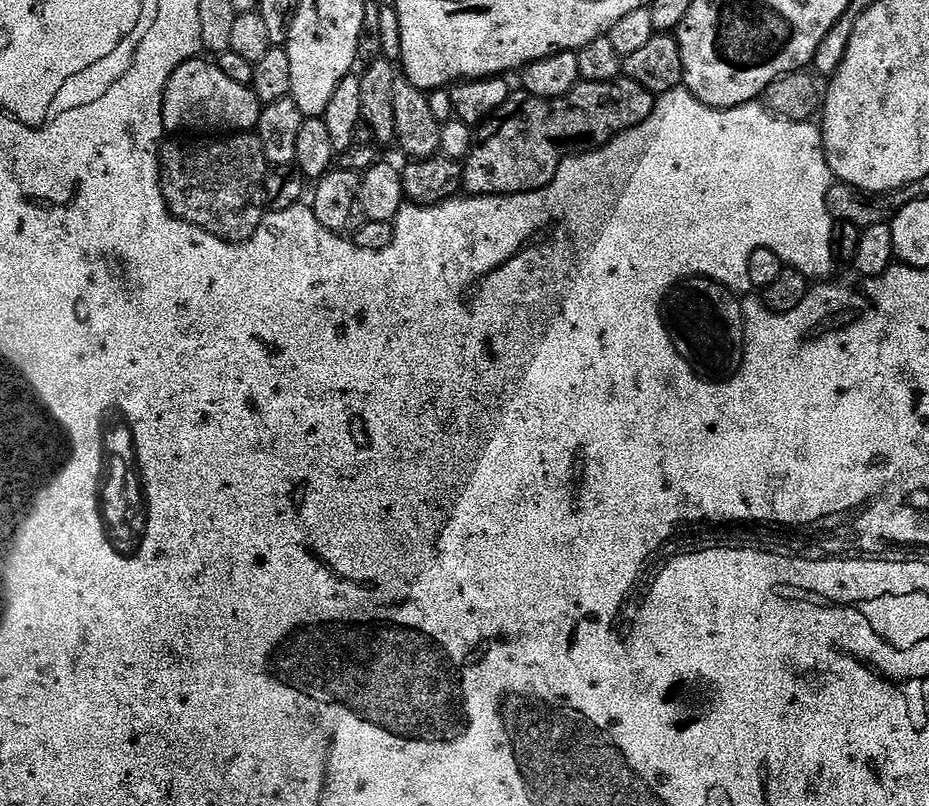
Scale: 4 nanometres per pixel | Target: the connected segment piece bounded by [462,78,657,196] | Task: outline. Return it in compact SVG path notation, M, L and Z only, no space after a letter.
M627 78L610 82L586 80L576 84L570 94L553 100L527 94L521 97L521 100L509 98L504 103L503 115L493 119L481 136L479 133L478 143L463 159L462 188L468 196L513 196L536 192L556 177L560 163L570 150L604 147L615 136L646 122L657 102L657 97L646 90L646 86L638 86L638 82Z

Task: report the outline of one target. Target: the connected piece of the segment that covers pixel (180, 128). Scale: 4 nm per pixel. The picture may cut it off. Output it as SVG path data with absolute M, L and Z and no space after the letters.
M208 58L187 60L185 64L172 71L172 76L164 88L164 104L158 109L164 119L163 131L172 132L168 134L180 134L176 132L196 132L199 128L209 128L212 132L224 132L223 134L252 132L260 120L262 105L259 98L253 94L249 85L226 78L226 74L222 74L222 70L211 59L204 59Z

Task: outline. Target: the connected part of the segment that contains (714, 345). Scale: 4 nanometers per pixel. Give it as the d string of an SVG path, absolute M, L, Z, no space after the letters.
M694 276L673 284L664 298L662 311L668 337L680 357L701 374L720 378L735 373L744 360L744 310L735 294L727 284Z

